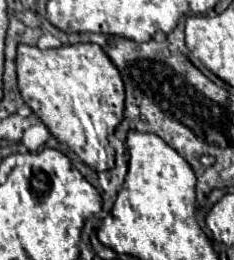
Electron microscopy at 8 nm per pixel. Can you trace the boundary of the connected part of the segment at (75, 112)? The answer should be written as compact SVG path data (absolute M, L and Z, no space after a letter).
M76 43L44 51L34 45L20 45L16 75L20 97L60 143L66 143L94 171L114 168L115 152L109 146L108 135L122 119L124 83L100 45Z

